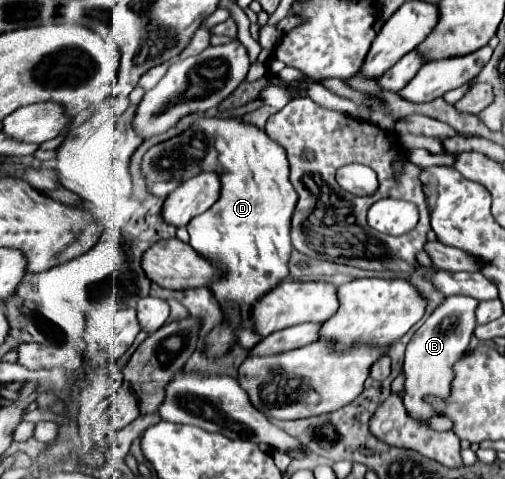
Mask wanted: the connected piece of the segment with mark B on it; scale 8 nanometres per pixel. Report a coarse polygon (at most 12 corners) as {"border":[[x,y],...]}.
{"border":[[447,296],[405,352],[405,408],[435,416],[425,396],[449,394],[469,348],[475,308]]}

